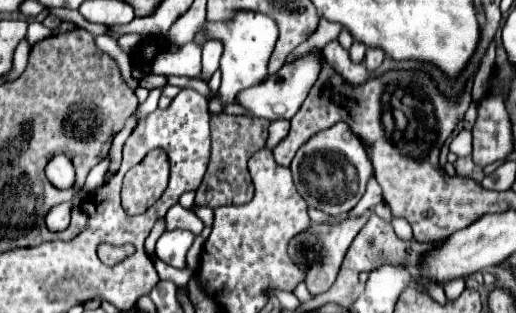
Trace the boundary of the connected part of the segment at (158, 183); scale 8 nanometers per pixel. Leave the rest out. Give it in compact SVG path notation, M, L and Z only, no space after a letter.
M152 150L148 158L144 158L124 176L122 206L128 214L146 212L162 196L168 184L168 168L166 154L162 150Z

